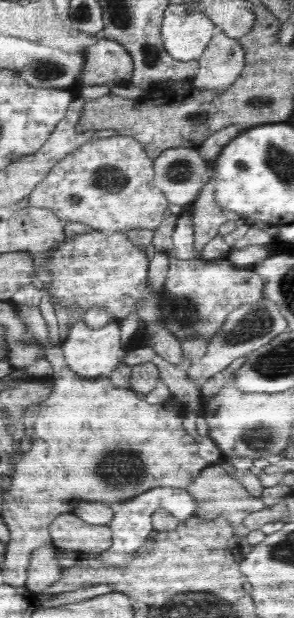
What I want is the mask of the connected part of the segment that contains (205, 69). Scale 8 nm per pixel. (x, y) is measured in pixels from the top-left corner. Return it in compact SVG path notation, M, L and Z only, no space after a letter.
M218 31L198 62L199 69L192 79L193 86L223 92L241 74L245 51L237 39Z

